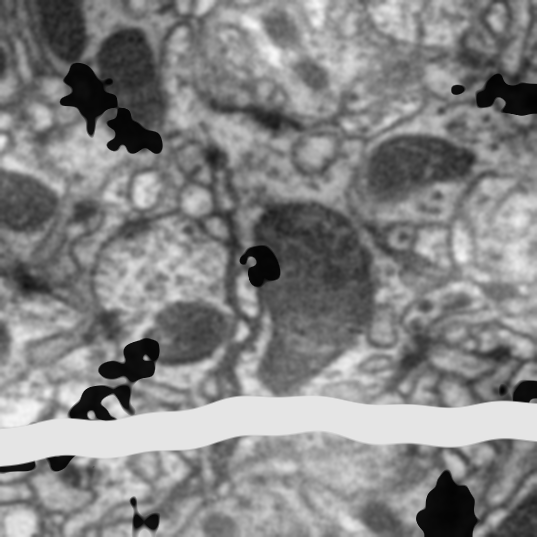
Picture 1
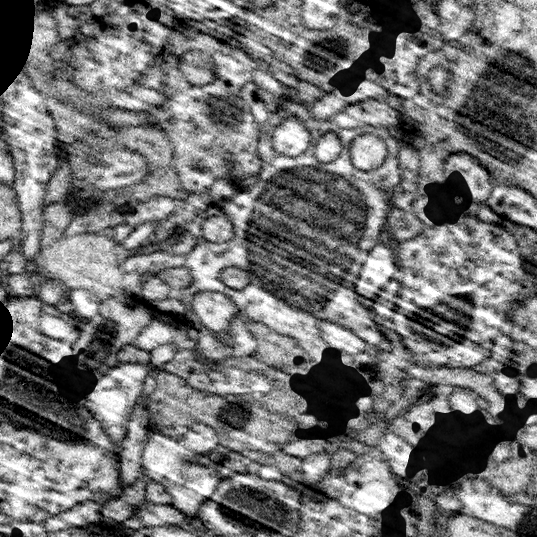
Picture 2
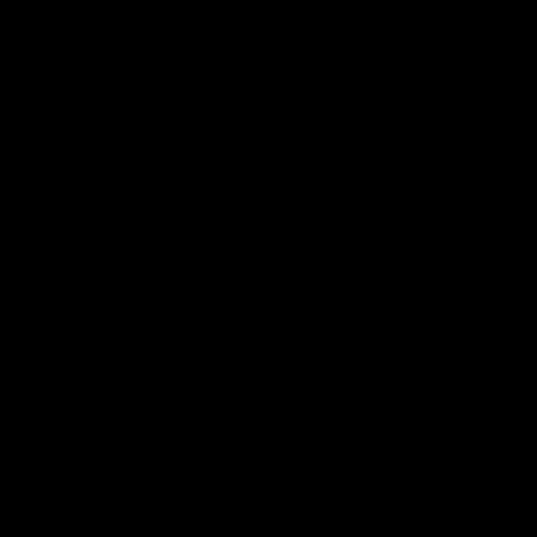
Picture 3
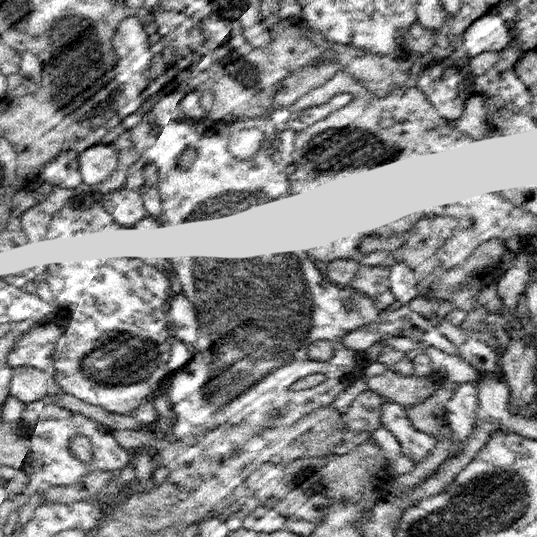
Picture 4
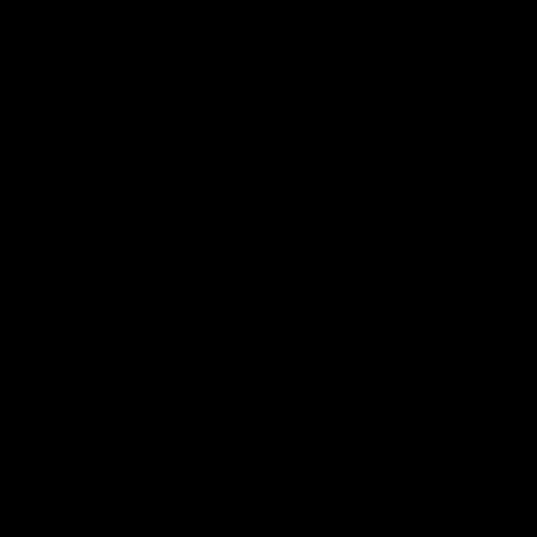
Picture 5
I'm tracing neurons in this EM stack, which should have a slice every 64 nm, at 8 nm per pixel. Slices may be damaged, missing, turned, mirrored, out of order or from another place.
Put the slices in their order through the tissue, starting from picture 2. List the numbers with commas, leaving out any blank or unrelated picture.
2, 4, 1

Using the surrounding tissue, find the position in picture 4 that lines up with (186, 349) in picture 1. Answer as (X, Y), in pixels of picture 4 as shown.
(123, 374)

